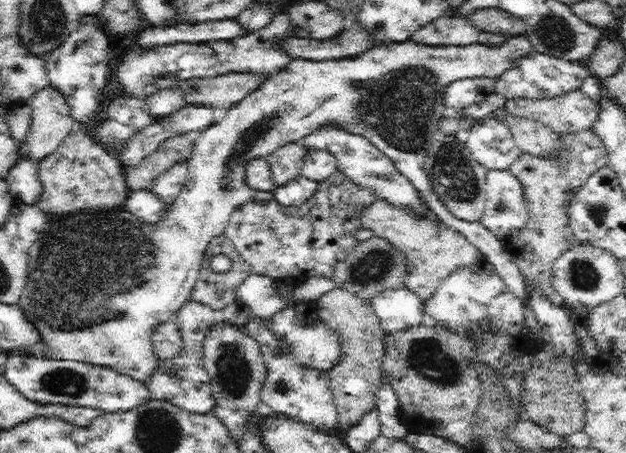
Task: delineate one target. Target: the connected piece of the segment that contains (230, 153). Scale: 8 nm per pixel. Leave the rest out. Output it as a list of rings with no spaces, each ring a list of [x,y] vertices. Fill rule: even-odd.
[[[523,36],[511,37],[508,43],[505,43],[503,46],[498,47],[488,47],[483,45],[472,44],[471,46],[429,46],[414,43],[412,40],[404,43],[397,44],[379,44],[373,45],[368,51],[356,55],[355,57],[349,57],[345,59],[337,58],[335,61],[308,61],[303,59],[290,59],[283,68],[277,70],[269,76],[269,78],[255,91],[252,92],[249,96],[240,100],[235,106],[226,110],[221,114],[221,118],[218,122],[215,122],[213,126],[205,129],[201,132],[200,137],[197,141],[194,142],[191,154],[186,163],[188,164],[188,173],[186,176],[185,184],[179,193],[179,196],[175,199],[175,202],[172,202],[168,205],[167,212],[163,215],[163,218],[156,225],[145,225],[140,223],[133,217],[129,216],[127,212],[83,212],[83,214],[75,214],[75,216],[69,216],[65,220],[57,220],[57,222],[49,222],[49,226],[45,226],[45,230],[42,230],[39,234],[39,238],[33,243],[29,251],[28,265],[30,268],[30,273],[28,276],[27,284],[23,289],[21,298],[19,298],[16,303],[17,307],[21,309],[21,313],[25,315],[25,318],[31,322],[33,328],[39,333],[39,342],[41,342],[41,359],[47,361],[75,361],[89,363],[95,366],[103,366],[111,370],[119,371],[120,374],[128,375],[133,379],[139,381],[145,381],[149,378],[150,375],[153,375],[155,371],[156,364],[158,360],[156,359],[155,352],[153,351],[153,342],[151,341],[151,332],[153,332],[159,324],[155,324],[157,320],[151,320],[149,318],[149,308],[141,308],[139,306],[139,298],[137,294],[141,294],[141,278],[145,278],[145,274],[149,276],[149,273],[154,273],[155,277],[155,318],[161,316],[163,320],[170,320],[175,315],[175,312],[181,308],[190,298],[191,292],[194,288],[195,281],[197,280],[198,274],[200,272],[201,263],[205,252],[211,240],[216,239],[217,237],[224,236],[224,230],[227,228],[229,219],[233,211],[237,206],[241,206],[247,200],[252,198],[258,200],[272,200],[274,199],[274,193],[272,191],[267,192],[257,192],[249,189],[247,183],[245,182],[245,172],[247,164],[253,160],[253,158],[259,158],[266,155],[270,155],[273,151],[280,149],[282,146],[289,142],[300,141],[302,138],[309,136],[314,130],[325,126],[341,126],[347,130],[353,131],[355,134],[363,134],[365,138],[368,138],[375,146],[379,147],[379,150],[384,151],[385,154],[389,155],[389,158],[395,160],[397,168],[400,168],[401,173],[407,175],[411,178],[411,181],[415,183],[418,187],[418,190],[424,191],[424,198],[428,198],[428,202],[431,202],[431,207],[433,210],[436,210],[437,214],[440,214],[440,217],[444,219],[444,222],[447,222],[447,225],[455,232],[462,233],[462,235],[469,241],[472,242],[480,251],[483,257],[492,264],[493,268],[504,278],[506,284],[512,290],[512,293],[517,295],[517,298],[521,299],[523,303],[523,310],[525,316],[533,316],[536,318],[535,311],[530,307],[530,290],[529,284],[519,266],[513,262],[513,258],[509,252],[505,251],[504,245],[501,244],[501,241],[489,230],[486,226],[483,226],[480,222],[465,222],[459,221],[457,218],[453,217],[441,201],[436,198],[436,195],[431,192],[432,182],[429,178],[429,175],[425,173],[424,163],[425,155],[427,148],[430,147],[431,142],[433,142],[433,136],[435,136],[435,130],[437,130],[437,122],[444,116],[444,113],[447,112],[445,109],[445,87],[448,84],[451,84],[453,81],[461,80],[463,78],[477,78],[477,77],[487,77],[498,79],[502,74],[505,74],[505,71],[511,70],[511,67],[520,57],[524,57],[532,49],[529,39],[526,39]],[[127,310],[135,310],[139,312],[139,326],[137,330],[139,332],[123,332],[121,334],[111,334],[111,326],[113,322],[119,322],[119,318],[123,318],[123,314],[127,314]]]

